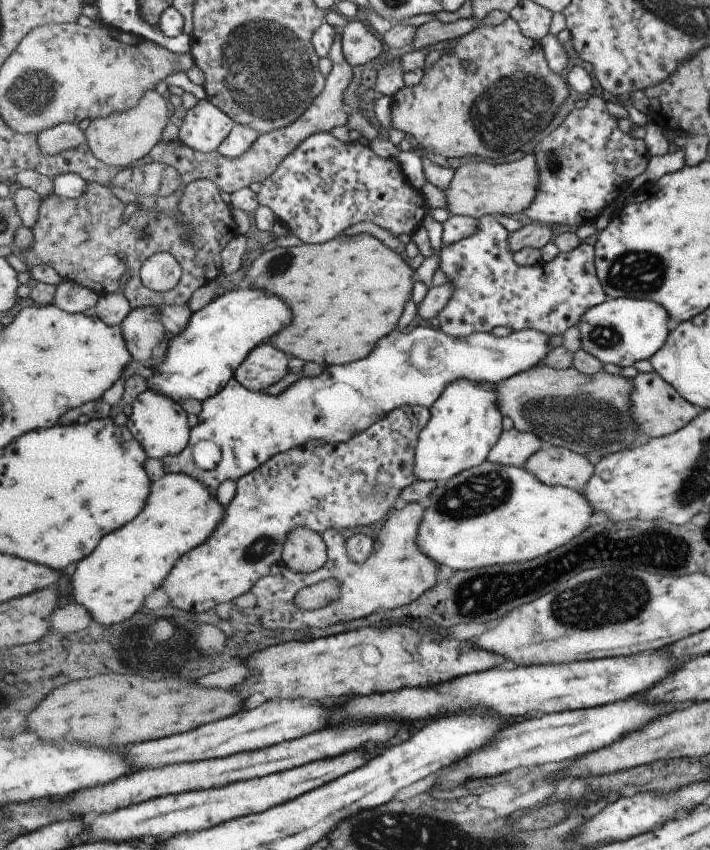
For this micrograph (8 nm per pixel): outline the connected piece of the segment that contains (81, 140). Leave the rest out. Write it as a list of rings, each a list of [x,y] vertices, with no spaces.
[[[61,123],[38,134],[38,142],[46,155],[58,155],[88,144],[86,131],[77,123]]]

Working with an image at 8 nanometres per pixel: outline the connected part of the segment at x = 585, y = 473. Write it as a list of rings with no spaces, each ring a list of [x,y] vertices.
[[[544,445],[524,466],[542,483],[566,486],[576,491],[585,487],[594,474],[594,466],[583,455],[565,447]]]

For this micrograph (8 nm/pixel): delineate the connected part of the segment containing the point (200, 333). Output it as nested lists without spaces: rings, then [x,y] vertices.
[[[240,285],[239,289],[219,295],[192,314],[187,330],[184,330],[183,334],[173,336],[168,342],[167,355],[161,363],[152,368],[154,374],[145,382],[149,389],[166,394],[177,402],[194,398],[202,403],[225,389],[251,351],[264,342],[271,342],[283,329],[291,326],[291,320],[293,320],[291,306],[285,300],[281,300],[277,294],[271,294],[271,291],[262,288]]]

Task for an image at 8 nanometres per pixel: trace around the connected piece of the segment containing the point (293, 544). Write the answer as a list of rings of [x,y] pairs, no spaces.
[[[299,527],[287,537],[282,562],[296,573],[312,573],[326,565],[326,539],[309,527]]]

